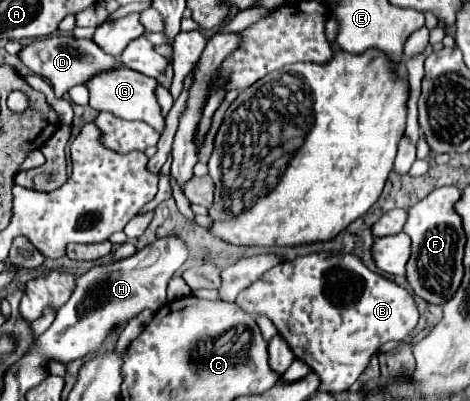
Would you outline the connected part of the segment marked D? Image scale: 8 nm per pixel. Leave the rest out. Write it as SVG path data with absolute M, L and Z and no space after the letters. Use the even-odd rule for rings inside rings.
M51 35L47 39L33 39L19 51L17 57L33 73L49 79L57 95L65 95L71 87L85 83L93 75L121 65L119 59L103 53L91 39L73 39L71 35Z

